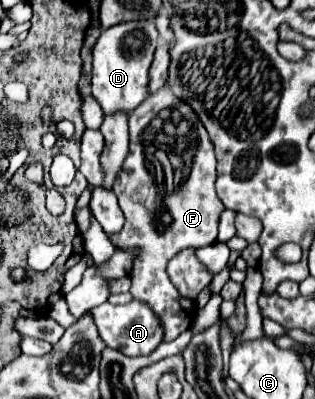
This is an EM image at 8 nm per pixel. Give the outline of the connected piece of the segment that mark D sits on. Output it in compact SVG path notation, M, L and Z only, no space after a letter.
M152 20L122 22L100 32L92 48L92 94L104 114L112 114L116 110L132 112L148 98L148 68L154 58L156 42L158 30Z

